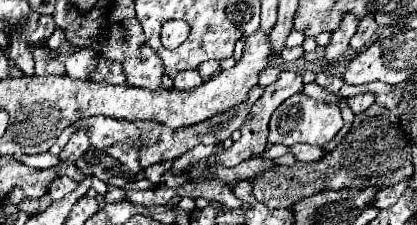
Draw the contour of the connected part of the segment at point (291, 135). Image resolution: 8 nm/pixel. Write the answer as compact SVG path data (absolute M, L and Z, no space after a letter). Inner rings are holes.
M297 92L273 112L271 122L269 122L269 142L285 144L285 146L291 146L297 142L325 146L341 130L341 126L343 126L343 118L337 106L327 106L323 102L307 98L303 92Z

